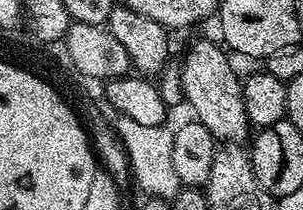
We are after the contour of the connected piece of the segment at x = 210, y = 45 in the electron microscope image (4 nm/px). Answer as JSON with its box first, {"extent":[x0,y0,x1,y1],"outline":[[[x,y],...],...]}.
{"extent":[180,38,251,140],"outline":[[[202,38],[187,48],[186,59],[180,62],[182,97],[188,104],[190,101],[190,106],[194,109],[193,117],[204,124],[208,132],[212,132],[214,139],[242,140],[238,138],[244,137],[246,128],[251,125],[242,99],[243,79],[238,78],[234,71],[234,66],[230,63],[231,55],[215,42]]]}

